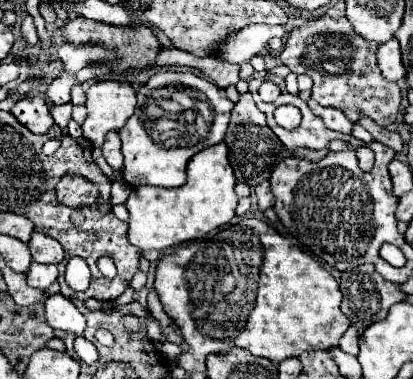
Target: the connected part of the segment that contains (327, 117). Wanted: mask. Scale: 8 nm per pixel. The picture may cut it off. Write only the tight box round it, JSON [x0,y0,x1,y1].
[308,100,352,134]

